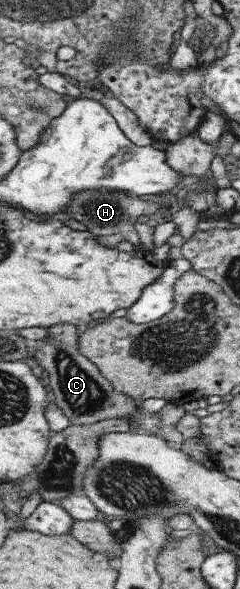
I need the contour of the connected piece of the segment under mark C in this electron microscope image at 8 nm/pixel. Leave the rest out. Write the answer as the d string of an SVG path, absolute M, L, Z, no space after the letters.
M64 322L47 327L50 334L36 345L34 358L50 378L49 386L54 394L56 405L70 420L72 425L94 424L100 421L126 418L133 415L139 401L119 393L112 383L102 376L98 367L90 362L81 352L78 345L80 327Z

